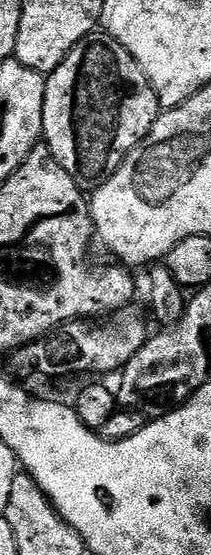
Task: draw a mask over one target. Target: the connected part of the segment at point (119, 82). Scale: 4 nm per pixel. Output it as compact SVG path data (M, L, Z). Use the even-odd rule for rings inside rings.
M96 31L88 35L80 45L71 50L63 60L62 68L83 69L83 75L75 85L75 118L71 121L71 143L79 147L78 161L67 165L69 175L84 191L94 191L103 185L121 167L121 163L149 135L153 123L160 115L159 100L137 59L117 43L108 33Z

